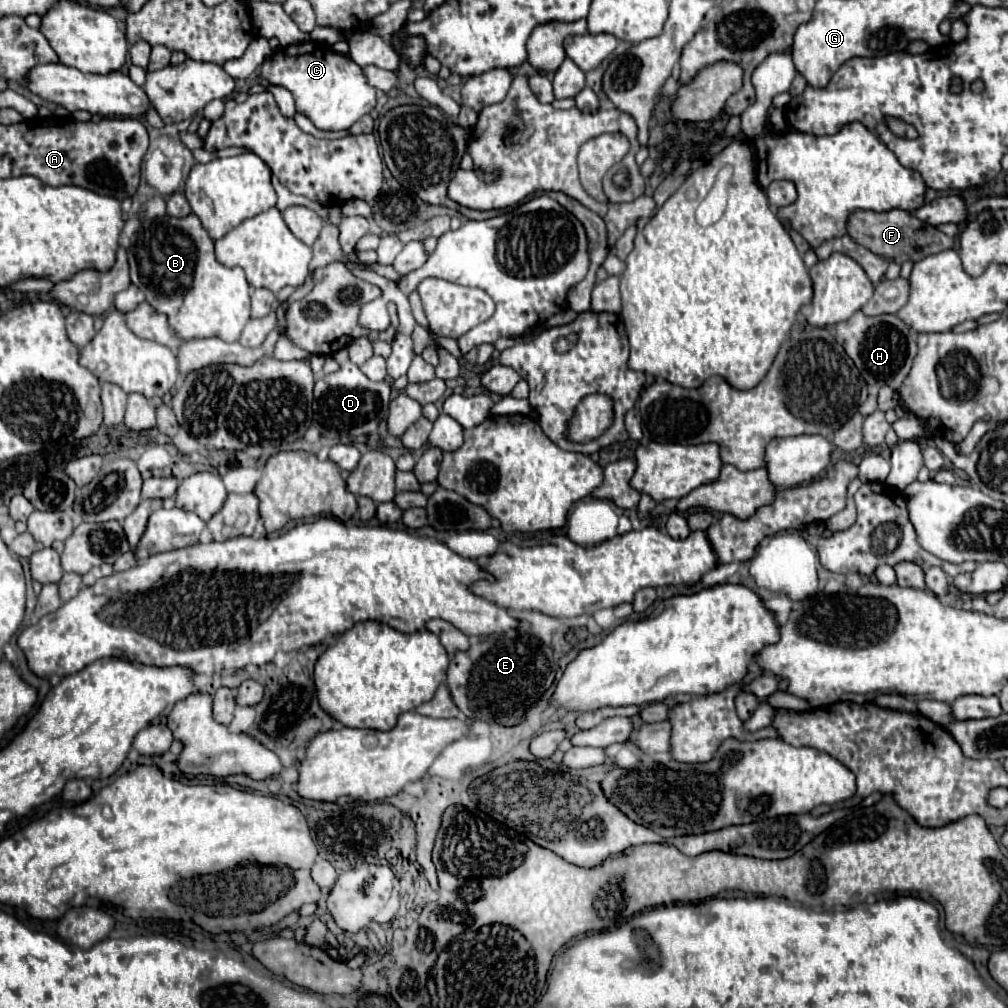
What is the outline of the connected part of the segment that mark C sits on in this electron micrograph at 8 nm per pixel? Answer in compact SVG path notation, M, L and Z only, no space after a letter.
M306 40L292 46L280 46L262 62L262 74L274 86L292 92L296 110L302 112L320 130L348 130L356 120L376 106L376 90L368 84L364 70L344 54L322 46L322 42Z

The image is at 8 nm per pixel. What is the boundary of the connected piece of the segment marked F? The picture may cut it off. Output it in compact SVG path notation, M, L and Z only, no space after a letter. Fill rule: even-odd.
M854 210L854 214L848 216L846 230L848 230L848 236L854 242L858 242L860 246L868 248L870 252L874 252L878 256L894 260L898 264L904 264L906 260L920 260L920 258L924 258L928 254L942 252L942 250L948 250L948 248L954 246L952 238L948 238L942 232L936 232L936 230L928 228L928 224L920 222L910 212L904 212L904 210L890 210L890 212L884 212L884 214L866 212L866 210ZM920 234L928 234L934 242L924 244L924 246L922 244L914 244L914 236L920 236Z

